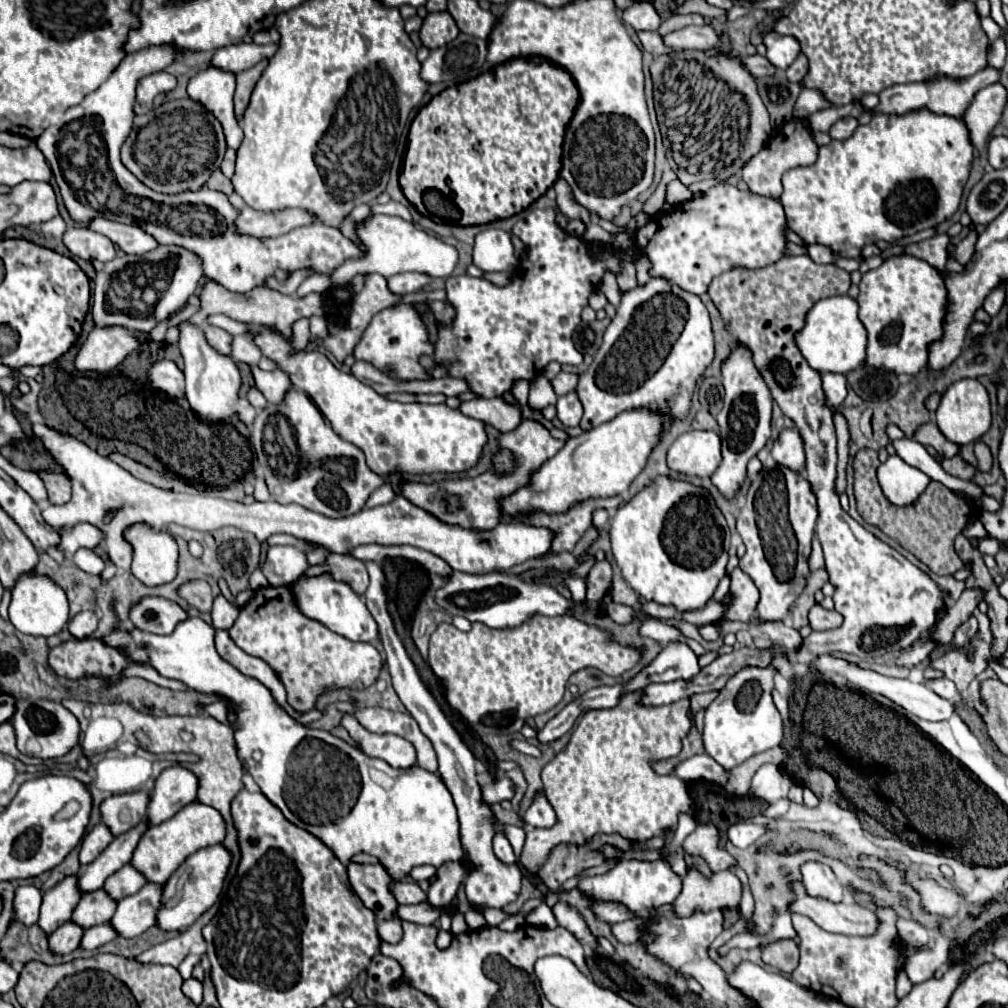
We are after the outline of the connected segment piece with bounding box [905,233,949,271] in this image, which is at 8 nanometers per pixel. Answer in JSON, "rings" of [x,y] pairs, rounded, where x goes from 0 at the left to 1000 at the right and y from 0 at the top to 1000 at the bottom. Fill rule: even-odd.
{"rings":[[[934,231],[934,233],[928,233],[924,237],[918,237],[918,239],[912,239],[912,241],[904,241],[904,243],[900,243],[898,249],[902,253],[908,253],[912,257],[918,257],[928,267],[938,269],[939,243],[941,243],[941,233],[939,231]]]}

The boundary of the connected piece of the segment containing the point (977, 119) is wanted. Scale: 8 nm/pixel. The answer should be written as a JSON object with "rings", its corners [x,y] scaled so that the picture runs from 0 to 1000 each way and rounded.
{"rings":[[[992,81],[975,87],[967,94],[967,100],[957,112],[957,124],[961,128],[963,144],[969,152],[975,152],[998,102],[999,90]]]}

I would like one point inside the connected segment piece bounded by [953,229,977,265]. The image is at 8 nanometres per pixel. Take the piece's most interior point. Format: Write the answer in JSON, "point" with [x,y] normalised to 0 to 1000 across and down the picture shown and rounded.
{"point":[957,247]}

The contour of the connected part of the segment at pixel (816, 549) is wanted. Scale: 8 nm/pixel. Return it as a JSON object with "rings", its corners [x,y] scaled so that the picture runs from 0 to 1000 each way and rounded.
{"rings":[[[807,533],[807,547],[803,551],[803,564],[809,566],[809,564],[814,564],[814,563],[818,563],[816,547],[814,547],[814,541],[811,539],[811,533]]]}

